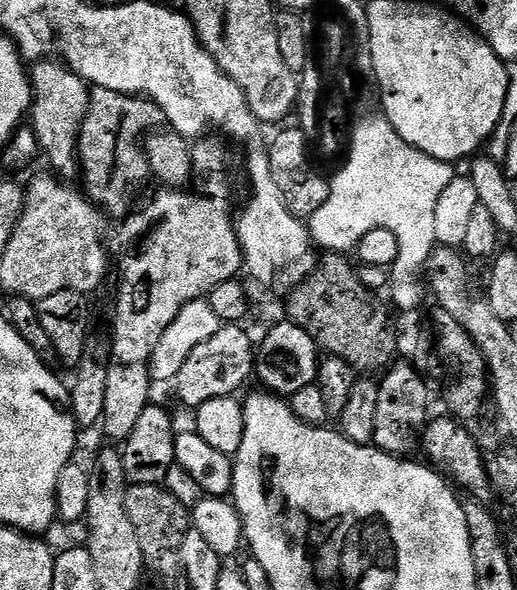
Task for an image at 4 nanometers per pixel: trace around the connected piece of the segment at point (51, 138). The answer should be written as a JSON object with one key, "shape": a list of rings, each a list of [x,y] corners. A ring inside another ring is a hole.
{"shape":[[[40,61],[37,62],[33,67],[36,68],[34,69],[31,68],[30,71],[30,82],[32,85],[32,106],[30,108],[30,126],[33,132],[35,132],[35,134],[37,135],[37,145],[39,147],[39,154],[43,156],[43,158],[44,157],[48,158],[49,165],[53,167],[53,168],[52,167],[49,168],[51,168],[51,170],[55,172],[55,174],[59,176],[61,180],[72,181],[68,179],[72,179],[74,177],[76,179],[78,172],[81,170],[80,161],[77,158],[77,151],[79,149],[79,133],[80,130],[82,129],[83,121],[87,117],[87,113],[88,113],[88,102],[89,102],[89,92],[90,92],[89,84],[85,83],[82,77],[78,77],[75,73],[73,73],[73,71],[69,69],[68,66],[66,66],[63,62],[60,61]]]}

